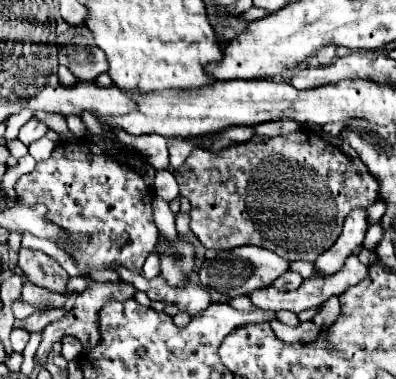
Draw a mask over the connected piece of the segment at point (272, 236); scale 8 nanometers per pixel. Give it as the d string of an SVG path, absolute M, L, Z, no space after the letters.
M316 133L266 137L246 145L248 155L204 155L196 147L184 165L174 171L180 195L190 199L190 229L206 249L226 251L240 245L258 245L274 251L288 261L310 261L328 251L340 231L344 217L356 207L370 207L378 199L378 179L356 157L348 159L338 147L324 141Z

